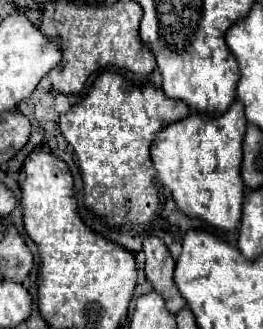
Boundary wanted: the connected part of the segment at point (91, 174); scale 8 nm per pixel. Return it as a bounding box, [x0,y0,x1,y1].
[59,71,191,227]

